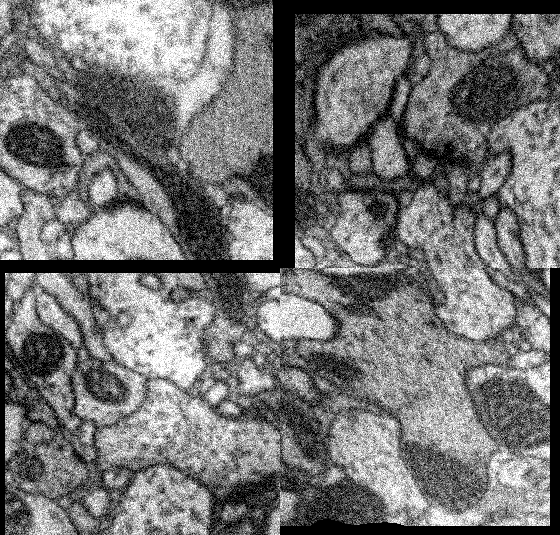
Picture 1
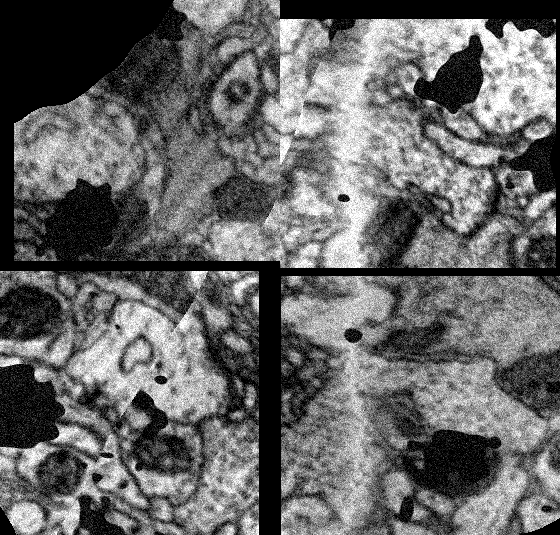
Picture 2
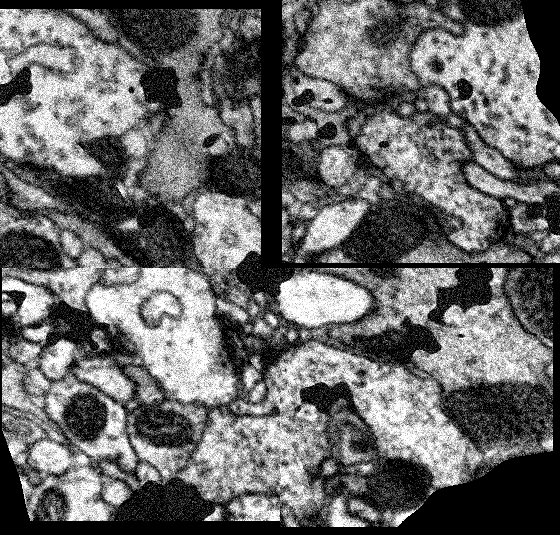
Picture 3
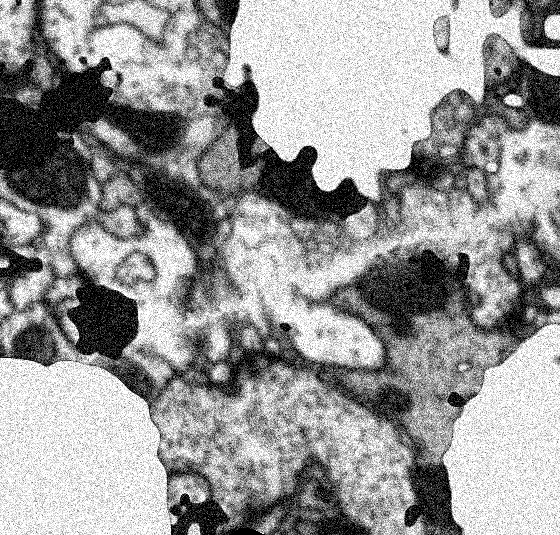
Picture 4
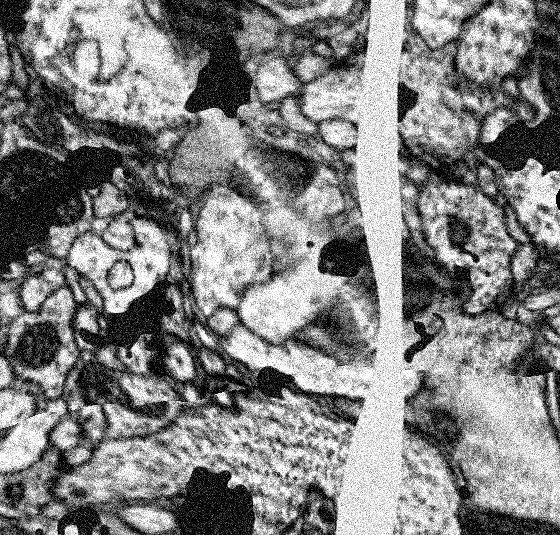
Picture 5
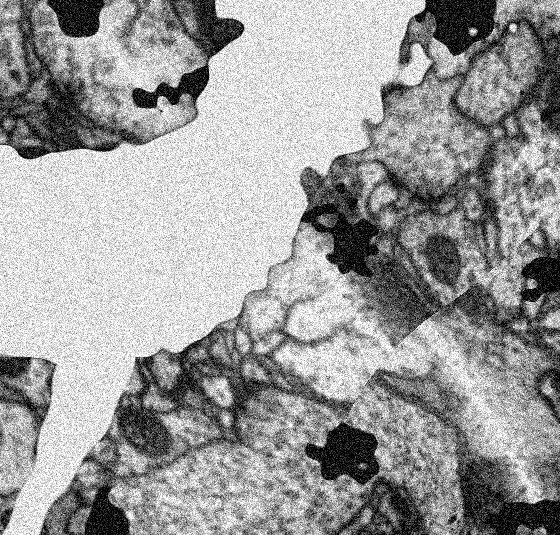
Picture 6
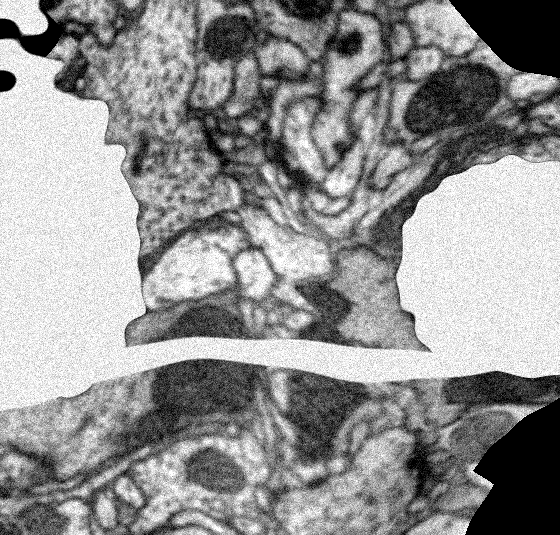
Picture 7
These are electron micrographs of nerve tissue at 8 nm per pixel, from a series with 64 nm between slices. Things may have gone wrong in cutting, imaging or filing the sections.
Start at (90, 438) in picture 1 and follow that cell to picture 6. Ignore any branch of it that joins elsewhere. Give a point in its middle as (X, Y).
(102, 450)

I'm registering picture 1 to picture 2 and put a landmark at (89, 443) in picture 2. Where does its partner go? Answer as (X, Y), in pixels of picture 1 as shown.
(79, 335)

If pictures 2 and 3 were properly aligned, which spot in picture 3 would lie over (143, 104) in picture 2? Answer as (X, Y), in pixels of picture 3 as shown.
(145, 59)

